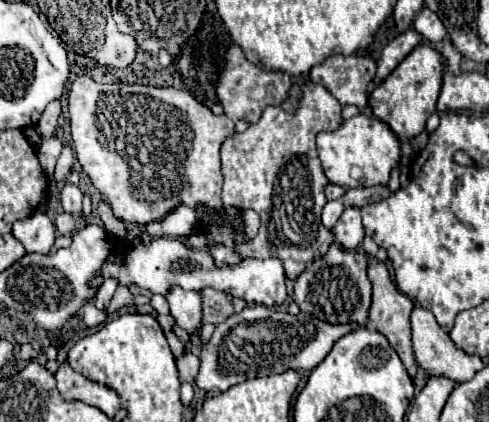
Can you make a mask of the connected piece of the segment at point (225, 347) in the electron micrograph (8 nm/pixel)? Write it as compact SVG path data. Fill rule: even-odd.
M264 305L246 307L244 311L218 323L212 339L202 347L200 369L194 383L206 391L224 393L232 385L244 383L254 377L284 373L288 369L312 371L330 353L332 345L356 325L330 325L304 313L292 317L286 311L276 311Z

